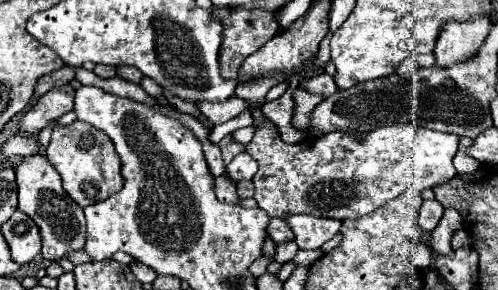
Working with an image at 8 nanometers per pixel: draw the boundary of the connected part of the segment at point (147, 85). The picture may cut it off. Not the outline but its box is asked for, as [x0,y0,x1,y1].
[141,78,163,98]

